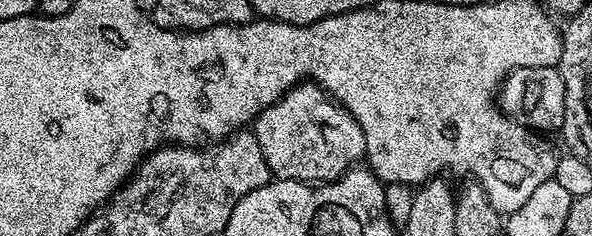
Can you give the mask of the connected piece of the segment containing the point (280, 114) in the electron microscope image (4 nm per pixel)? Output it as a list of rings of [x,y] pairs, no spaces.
[[[301,83],[282,95],[270,107],[266,107],[255,119],[254,132],[258,139],[258,147],[262,147],[262,155],[268,164],[268,170],[273,178],[281,181],[307,181],[323,183],[338,181],[349,169],[357,164],[356,161],[365,156],[366,139],[362,135],[362,127],[336,101],[329,97],[326,90],[315,83]]]

